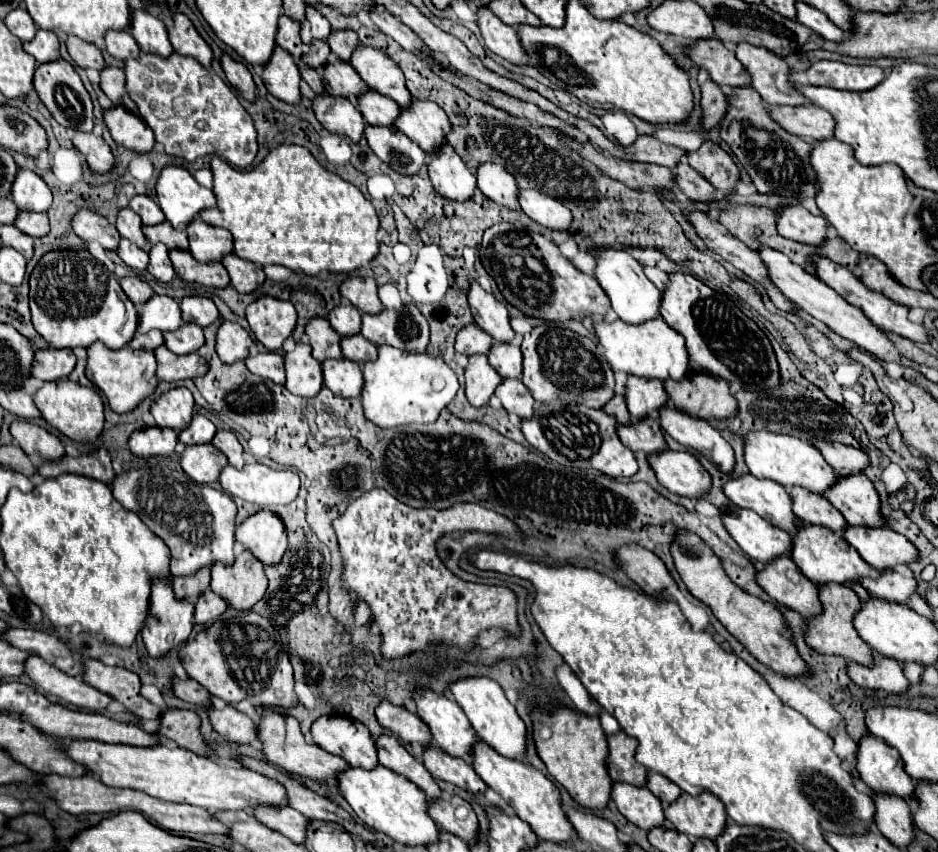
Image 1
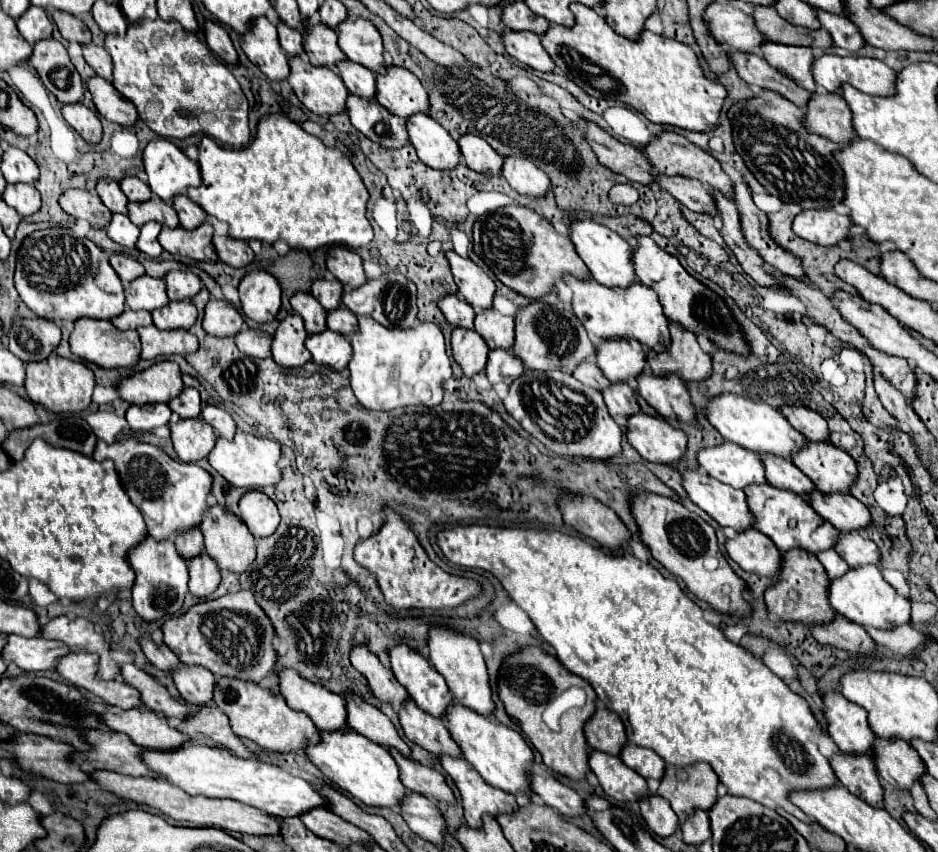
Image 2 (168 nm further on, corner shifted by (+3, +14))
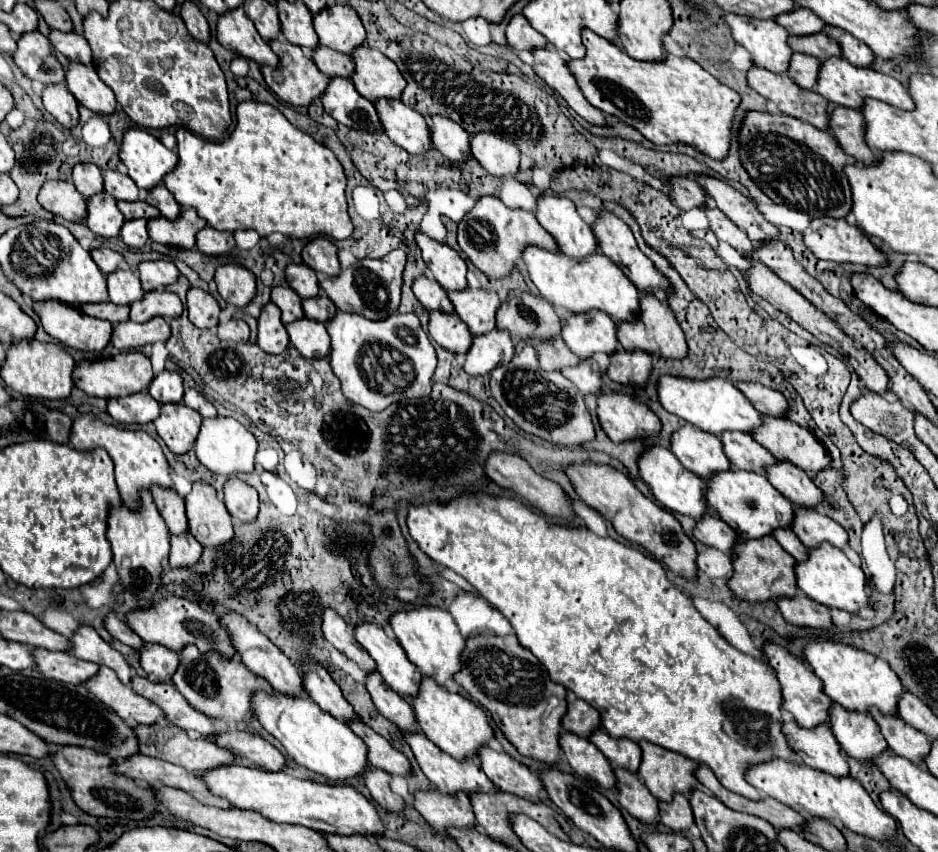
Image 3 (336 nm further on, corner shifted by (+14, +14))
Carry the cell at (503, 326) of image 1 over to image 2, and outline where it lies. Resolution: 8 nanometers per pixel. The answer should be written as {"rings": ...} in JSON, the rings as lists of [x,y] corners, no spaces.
{"rings":[[[446,251],[446,259],[450,263],[450,269],[452,269],[460,295],[474,309],[492,307],[492,297],[496,291],[492,279],[472,259],[464,259],[454,251]]]}

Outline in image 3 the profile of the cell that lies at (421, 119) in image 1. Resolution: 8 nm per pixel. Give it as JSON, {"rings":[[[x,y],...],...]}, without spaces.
{"rings":[[[361,47],[357,49],[357,53],[353,53],[353,61],[355,61],[353,83],[365,99],[375,103],[377,99],[383,97],[385,99],[401,97],[407,81],[403,79],[401,71],[389,57],[377,53],[375,49]]]}

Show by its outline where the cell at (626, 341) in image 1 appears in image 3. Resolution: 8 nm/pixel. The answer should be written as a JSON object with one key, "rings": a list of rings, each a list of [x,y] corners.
{"rings":[[[527,247],[523,253],[523,261],[529,269],[531,281],[539,289],[539,293],[557,307],[557,315],[566,320],[573,314],[589,313],[591,309],[603,311],[613,321],[635,321],[639,313],[639,291],[637,287],[621,273],[621,269],[611,263],[605,255],[597,253],[595,257],[589,257],[587,261],[573,261],[571,257],[565,257],[563,253],[549,253],[541,251],[539,247]]]}

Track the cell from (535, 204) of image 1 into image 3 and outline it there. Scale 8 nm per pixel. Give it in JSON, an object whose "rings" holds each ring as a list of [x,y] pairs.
{"rings":[[[477,133],[471,139],[471,153],[495,177],[513,177],[519,173],[519,149],[493,133]]]}

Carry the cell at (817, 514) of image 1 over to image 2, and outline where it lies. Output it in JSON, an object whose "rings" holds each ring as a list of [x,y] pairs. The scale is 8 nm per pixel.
{"rings":[[[768,453],[756,455],[760,455],[760,461],[764,463],[766,481],[770,485],[788,489],[798,495],[806,495],[814,487],[814,483],[792,461],[784,461],[784,457],[768,457]]]}

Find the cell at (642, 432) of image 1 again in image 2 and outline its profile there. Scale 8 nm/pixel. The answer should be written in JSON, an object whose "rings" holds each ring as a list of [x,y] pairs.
{"rings":[[[612,383],[610,389],[602,391],[602,397],[604,397],[604,403],[612,417],[620,415],[626,419],[640,411],[640,407],[634,399],[634,391],[632,391],[632,387],[628,387],[628,383]]]}

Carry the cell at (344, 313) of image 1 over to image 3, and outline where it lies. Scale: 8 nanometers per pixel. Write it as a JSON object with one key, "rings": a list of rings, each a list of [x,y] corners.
{"rings":[[[289,265],[285,273],[287,273],[287,283],[291,285],[291,289],[303,299],[319,295],[317,273],[309,269],[307,265]]]}

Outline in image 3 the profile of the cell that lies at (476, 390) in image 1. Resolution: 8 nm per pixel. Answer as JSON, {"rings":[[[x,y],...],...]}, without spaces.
{"rings":[[[431,313],[429,333],[441,347],[451,351],[453,355],[457,355],[457,353],[465,355],[473,343],[473,335],[469,333],[467,325],[455,313],[451,313],[451,315]]]}

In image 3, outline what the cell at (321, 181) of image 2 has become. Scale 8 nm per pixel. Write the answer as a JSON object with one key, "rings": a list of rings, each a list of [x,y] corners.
{"rings":[[[245,101],[237,105],[237,127],[223,141],[207,141],[187,129],[177,131],[177,155],[179,165],[163,185],[175,195],[177,203],[185,209],[195,209],[211,227],[219,231],[237,231],[253,229],[261,237],[277,231],[287,237],[311,239],[311,237],[329,237],[329,239],[347,239],[353,235],[353,223],[347,213],[345,187],[347,177],[341,163],[331,149],[317,143],[311,135],[293,127],[279,109],[267,103]]]}

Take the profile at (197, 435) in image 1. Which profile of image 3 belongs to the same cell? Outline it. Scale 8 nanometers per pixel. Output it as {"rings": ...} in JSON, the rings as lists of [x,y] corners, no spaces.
{"rings":[[[163,371],[163,373],[155,375],[153,385],[149,385],[149,393],[161,405],[165,405],[165,403],[177,405],[183,401],[183,379],[179,373]]]}

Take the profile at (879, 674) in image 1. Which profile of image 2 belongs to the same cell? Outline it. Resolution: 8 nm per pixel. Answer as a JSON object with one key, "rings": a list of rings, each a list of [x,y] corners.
{"rings":[[[836,617],[826,625],[810,625],[810,633],[816,641],[824,645],[834,645],[852,653],[872,655],[874,653],[874,641],[864,631],[864,627],[848,621],[846,617]]]}

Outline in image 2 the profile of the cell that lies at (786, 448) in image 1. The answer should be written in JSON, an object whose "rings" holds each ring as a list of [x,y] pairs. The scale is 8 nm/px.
{"rings":[[[734,393],[708,397],[708,401],[704,403],[704,415],[726,441],[738,443],[750,451],[766,451],[780,457],[790,457],[794,451],[798,451],[804,445],[806,439],[786,421],[786,417],[778,409],[772,409],[762,401],[752,401]]]}

